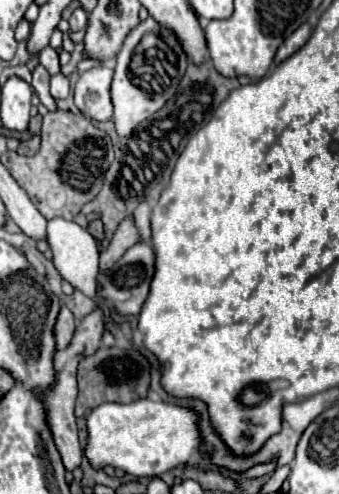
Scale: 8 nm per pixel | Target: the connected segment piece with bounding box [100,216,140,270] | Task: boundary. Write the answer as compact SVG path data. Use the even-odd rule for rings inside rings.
M126 216L120 222L120 226L116 228L108 248L100 252L100 270L108 270L136 242L140 242L140 234L138 234L138 228L134 224L134 216Z

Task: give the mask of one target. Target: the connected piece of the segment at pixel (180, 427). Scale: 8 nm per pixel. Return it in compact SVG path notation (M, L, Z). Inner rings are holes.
M146 398L130 404L106 402L94 408L86 418L88 442L84 456L96 470L112 466L136 478L154 478L188 462L200 452L196 424L198 416L192 410L168 402L150 402Z

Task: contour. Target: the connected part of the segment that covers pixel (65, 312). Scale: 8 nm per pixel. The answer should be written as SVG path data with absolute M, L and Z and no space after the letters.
M62 306L60 314L58 314L56 330L54 330L56 348L58 348L58 350L64 350L64 348L70 344L72 334L74 334L74 328L76 328L76 326L74 326L74 316L72 316L72 312L70 312L66 306Z

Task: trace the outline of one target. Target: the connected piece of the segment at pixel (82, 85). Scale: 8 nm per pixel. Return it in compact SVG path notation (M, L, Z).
M94 66L80 74L74 86L74 104L82 114L96 122L106 122L112 118L112 102L110 102L110 82L112 82L110 66Z

